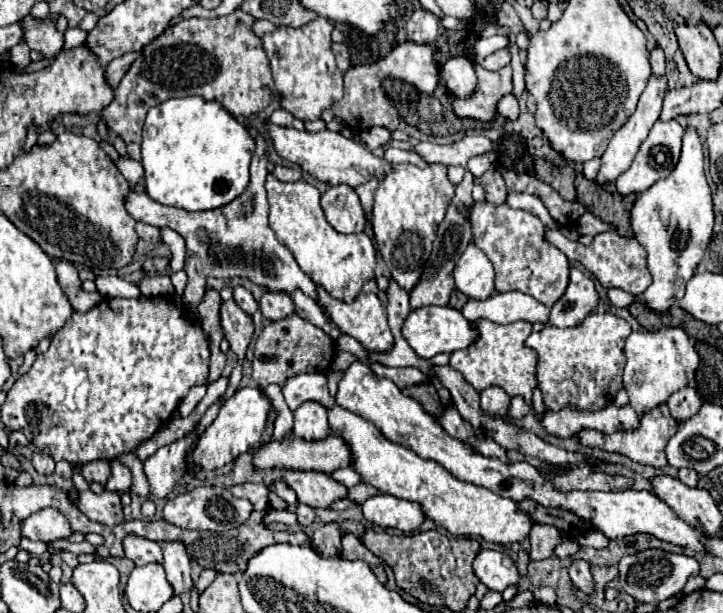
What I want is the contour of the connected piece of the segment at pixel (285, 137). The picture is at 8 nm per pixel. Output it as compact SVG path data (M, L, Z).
M268 124L268 132L274 142L276 152L282 158L298 164L302 170L306 170L308 174L312 174L314 178L318 178L320 182L326 182L330 186L348 184L348 186L356 188L360 184L366 184L372 178L382 180L386 174L392 172L392 164L386 158L374 156L364 144L344 138L340 132L324 130L324 132L310 134L306 130L298 132L296 128L282 128L282 126L274 126L274 124Z

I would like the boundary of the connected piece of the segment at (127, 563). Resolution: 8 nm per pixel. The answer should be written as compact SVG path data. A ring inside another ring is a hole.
M110 558L110 562L120 570L120 578L128 578L128 574L134 568L134 562L128 558Z

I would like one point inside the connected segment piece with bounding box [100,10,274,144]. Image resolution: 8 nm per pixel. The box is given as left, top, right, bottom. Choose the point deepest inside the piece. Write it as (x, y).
(221, 59)

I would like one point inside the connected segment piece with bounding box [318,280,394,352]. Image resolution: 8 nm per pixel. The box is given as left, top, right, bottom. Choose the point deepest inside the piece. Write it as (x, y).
(365, 319)

